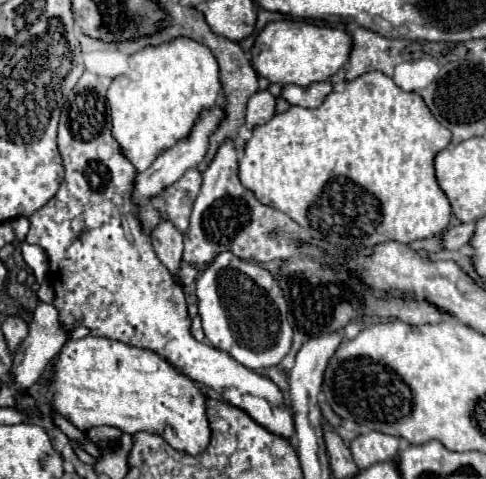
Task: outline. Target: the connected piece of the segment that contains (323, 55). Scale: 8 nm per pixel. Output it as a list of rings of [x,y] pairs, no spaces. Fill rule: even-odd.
[[[284,19],[268,23],[256,37],[252,47],[252,67],[258,77],[268,79],[278,85],[312,85],[314,81],[330,79],[344,63],[352,51],[352,39],[346,31],[328,25],[314,25],[302,19]]]

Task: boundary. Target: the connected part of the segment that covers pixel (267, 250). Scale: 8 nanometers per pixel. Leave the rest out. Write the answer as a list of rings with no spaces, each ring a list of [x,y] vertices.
[[[224,141],[210,167],[204,171],[200,195],[194,201],[190,225],[184,233],[182,263],[196,267],[208,265],[218,253],[230,251],[240,259],[266,263],[272,259],[288,259],[292,255],[322,257],[322,251],[302,239],[300,227],[274,207],[262,205],[250,189],[238,179],[238,157],[232,141]]]

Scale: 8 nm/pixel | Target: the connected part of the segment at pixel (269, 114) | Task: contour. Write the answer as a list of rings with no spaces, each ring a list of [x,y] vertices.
[[[258,91],[250,97],[246,107],[246,127],[254,129],[268,123],[276,115],[276,97],[270,91]]]

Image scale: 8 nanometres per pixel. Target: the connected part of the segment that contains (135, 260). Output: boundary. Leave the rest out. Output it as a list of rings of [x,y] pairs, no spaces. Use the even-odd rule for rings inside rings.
[[[86,71],[72,89],[68,101],[64,103],[58,125],[58,149],[64,159],[66,177],[58,193],[30,217],[30,231],[26,235],[26,243],[40,245],[48,255],[48,281],[54,287],[54,305],[56,309],[60,309],[64,325],[72,325],[72,329],[78,325],[86,325],[96,337],[116,339],[126,345],[158,353],[182,375],[208,387],[230,405],[244,409],[256,423],[260,423],[268,431],[290,439],[294,435],[294,419],[282,391],[270,379],[228,357],[228,353],[218,351],[208,343],[200,343],[190,335],[190,317],[186,311],[182,287],[176,285],[172,273],[154,255],[150,235],[144,231],[138,219],[138,201],[134,201],[132,197],[138,171],[122,155],[118,141],[112,137],[110,111],[106,121],[106,91],[110,81],[112,79],[108,77]]]

